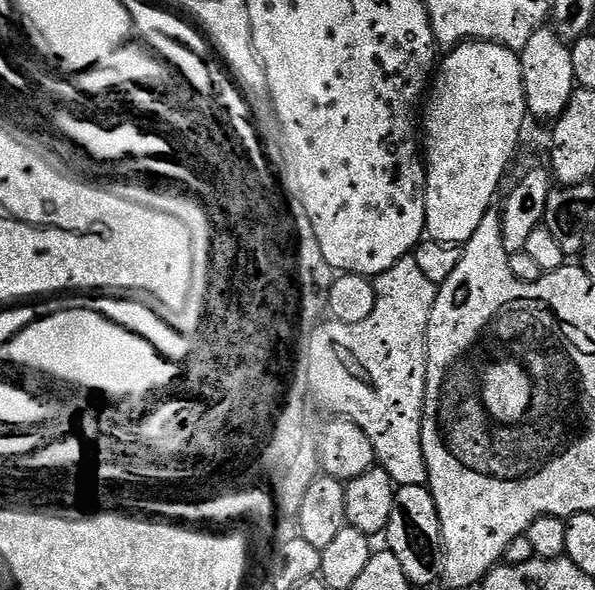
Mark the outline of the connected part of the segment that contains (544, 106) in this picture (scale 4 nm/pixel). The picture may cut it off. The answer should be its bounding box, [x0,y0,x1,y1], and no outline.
[520,25,576,121]

